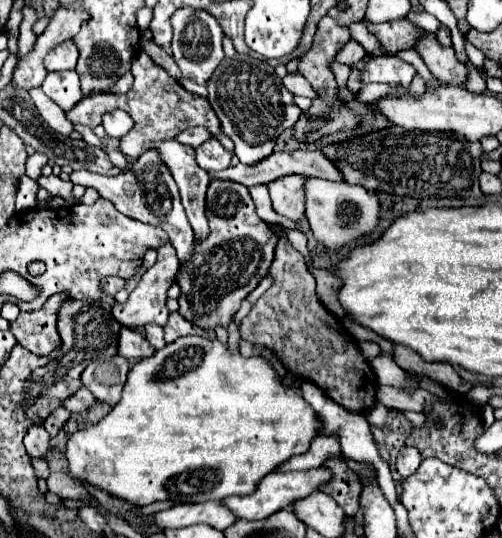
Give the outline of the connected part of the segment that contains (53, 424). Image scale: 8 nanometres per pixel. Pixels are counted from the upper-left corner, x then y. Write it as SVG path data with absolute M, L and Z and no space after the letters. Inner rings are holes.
M58 407L46 421L44 421L44 429L50 433L50 437L56 437L56 433L66 425L66 421L72 417L72 413L68 413L64 407Z

